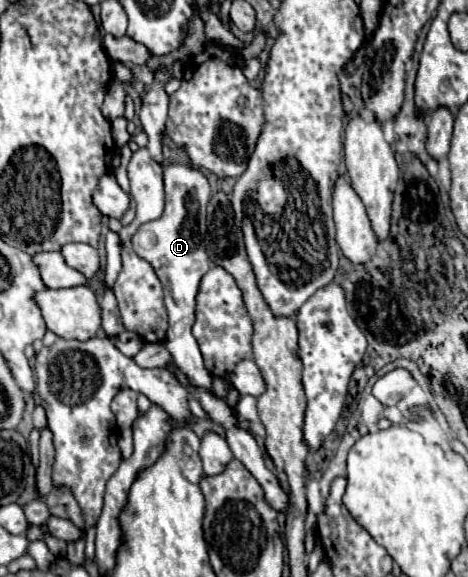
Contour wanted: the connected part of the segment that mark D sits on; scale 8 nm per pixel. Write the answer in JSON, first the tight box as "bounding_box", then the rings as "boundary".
{"bounding_box":[133,163,213,393],"boundary":[[[169,163],[163,169],[163,183],[165,183],[165,211],[159,219],[145,223],[133,235],[133,249],[135,253],[149,261],[163,285],[165,305],[169,311],[169,329],[165,345],[173,355],[173,365],[187,377],[189,385],[211,391],[213,393],[213,377],[203,365],[203,357],[195,337],[191,335],[191,325],[195,321],[195,293],[199,291],[199,281],[203,273],[211,267],[207,249],[203,245],[207,225],[205,225],[205,211],[207,201],[211,199],[211,187],[207,177],[183,163]]]}

